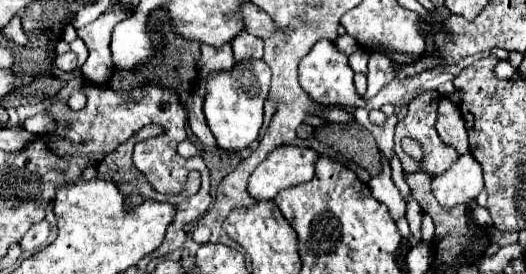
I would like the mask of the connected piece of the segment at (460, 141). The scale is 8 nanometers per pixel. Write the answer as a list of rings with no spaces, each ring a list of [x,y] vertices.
[[[442,98],[438,106],[438,134],[460,154],[468,152],[468,134],[464,128],[464,118],[460,118],[460,108],[454,106],[448,98]]]

